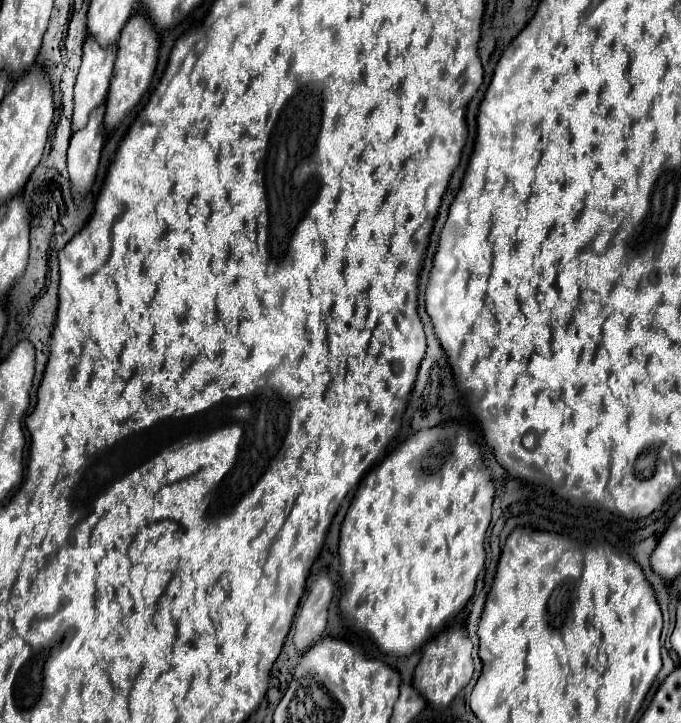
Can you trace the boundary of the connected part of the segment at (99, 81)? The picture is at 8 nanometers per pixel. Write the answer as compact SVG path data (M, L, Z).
M88 39L84 43L82 65L74 85L72 131L82 129L88 123L90 113L106 101L114 61L116 61L114 47L100 47L94 39Z

